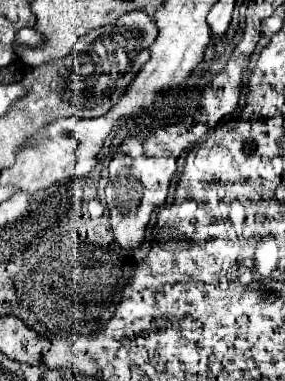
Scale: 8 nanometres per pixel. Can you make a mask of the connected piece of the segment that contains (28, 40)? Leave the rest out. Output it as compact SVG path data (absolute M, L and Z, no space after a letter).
M29 27L21 29L21 43L29 45L29 47L37 47L39 41L43 41L43 37L35 29L29 29Z

